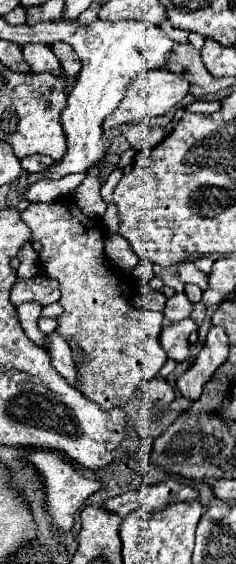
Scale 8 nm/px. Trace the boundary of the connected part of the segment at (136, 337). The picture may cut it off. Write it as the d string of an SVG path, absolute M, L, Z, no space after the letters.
M62 199L54 203L30 203L22 213L20 219L26 223L26 227L32 231L30 241L36 241L42 245L40 249L40 265L46 273L46 277L56 279L60 283L60 305L64 307L64 313L58 317L56 333L64 335L66 339L72 339L78 349L86 355L82 363L76 367L76 389L90 401L98 403L102 409L114 409L122 407L136 387L150 381L158 375L162 365L166 363L166 353L162 351L158 337L162 331L162 313L160 311L148 311L142 307L136 307L132 301L132 295L122 285L122 279L118 273L106 263L104 255L104 225L96 217L88 217L80 211L74 199Z

